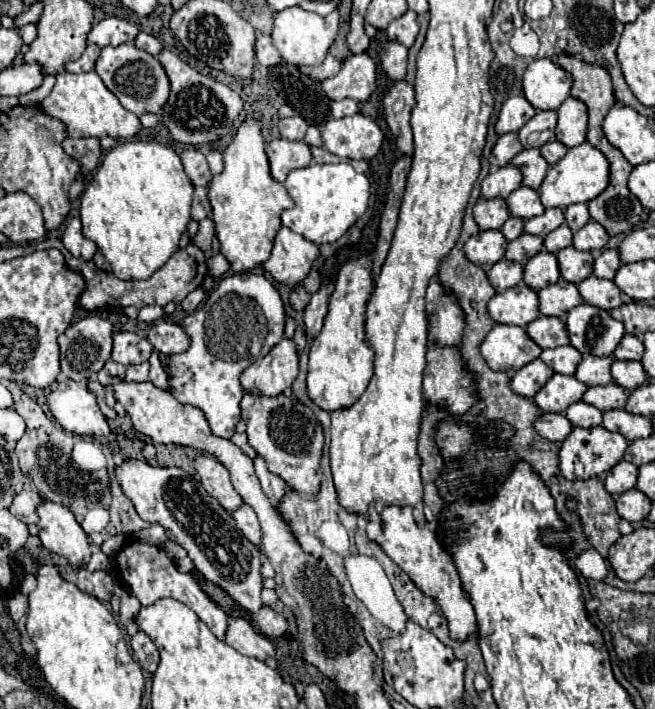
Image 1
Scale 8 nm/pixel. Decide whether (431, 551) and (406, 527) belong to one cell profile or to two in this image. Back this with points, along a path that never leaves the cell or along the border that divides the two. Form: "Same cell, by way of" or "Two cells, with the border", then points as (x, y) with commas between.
Same cell, by way of (415, 538)

